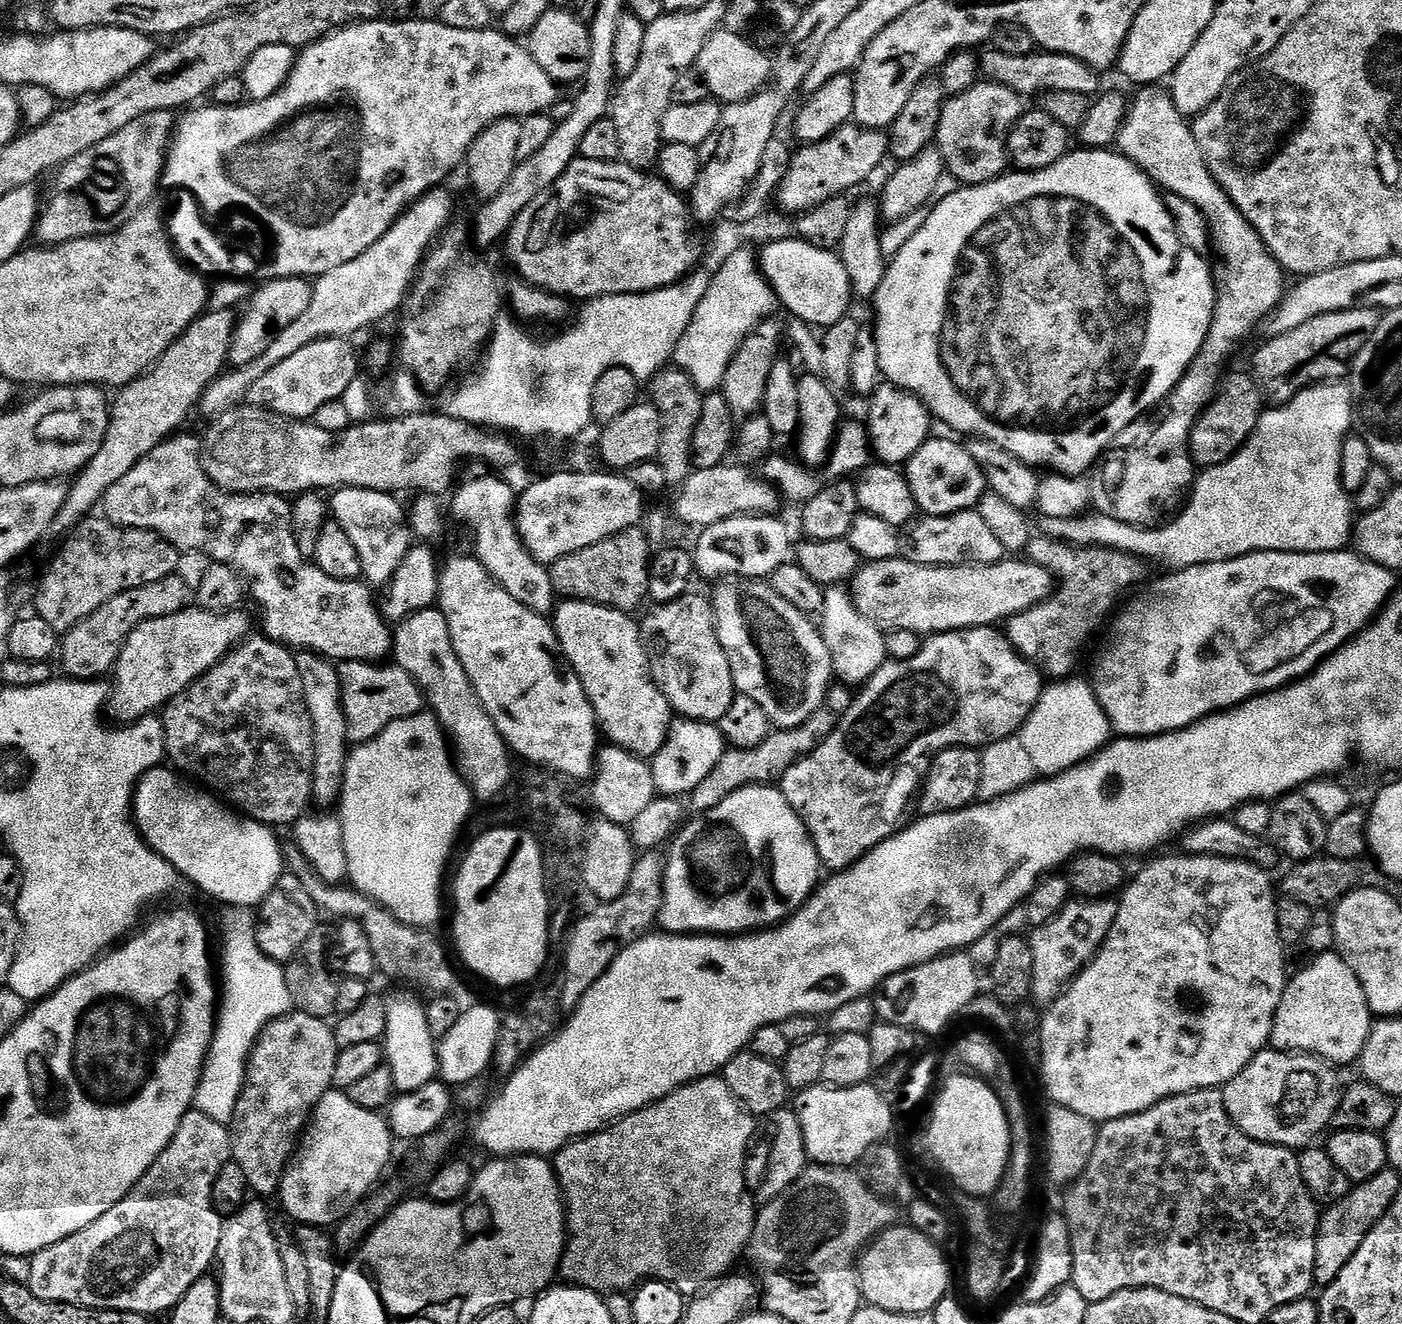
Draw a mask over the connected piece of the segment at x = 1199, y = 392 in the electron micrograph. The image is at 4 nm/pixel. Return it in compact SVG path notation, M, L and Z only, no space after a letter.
M1144 86L1137 92L1140 93L1136 97L1131 97L1128 117L1124 120L1115 147L1121 156L1138 165L1151 178L1152 183L1165 193L1178 194L1186 198L1186 202L1194 202L1194 206L1202 210L1208 223L1211 251L1216 251L1216 264L1214 260L1216 312L1212 315L1212 325L1207 338L1204 339L1203 349L1184 373L1184 377L1176 383L1176 389L1151 412L1138 417L1130 426L1126 426L1126 430L1122 430L1116 443L1103 457L1104 473L1097 480L1091 481L1092 504L1097 513L1114 518L1123 524L1152 526L1165 519L1165 512L1176 506L1178 508L1185 494L1193 487L1196 467L1190 451L1192 431L1202 413L1216 399L1216 393L1222 383L1220 367L1231 358L1236 344L1242 343L1255 328L1257 331L1283 300L1286 293L1286 283L1284 284L1286 273L1280 267L1280 263L1268 253L1268 247L1264 245L1254 226L1246 222L1246 218L1232 205L1231 198L1220 187L1220 183L1213 178L1212 171L1208 169L1202 150L1192 133L1192 125L1174 106L1171 91L1164 86Z

